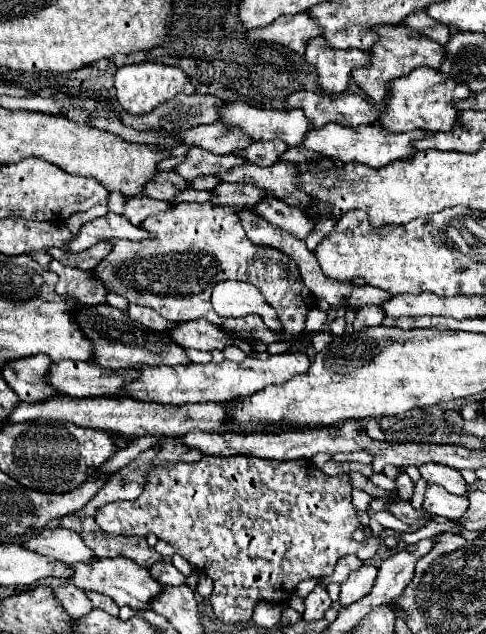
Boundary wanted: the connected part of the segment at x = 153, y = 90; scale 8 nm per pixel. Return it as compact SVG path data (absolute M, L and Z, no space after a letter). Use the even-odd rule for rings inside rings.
M152 62L130 64L130 66L118 68L116 76L114 76L114 82L116 82L114 86L116 86L118 102L120 102L120 106L124 106L124 110L128 110L128 114L148 114L156 106L160 106L160 102L168 102L180 92L184 92L184 94L194 92L194 86L192 86L190 78L180 68L152 64Z

